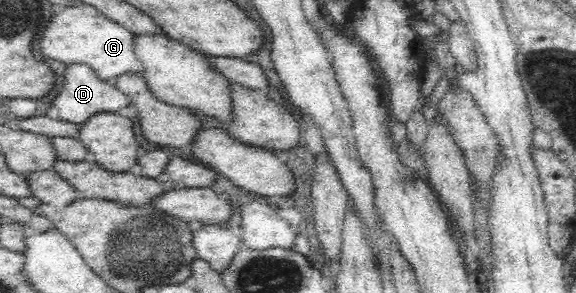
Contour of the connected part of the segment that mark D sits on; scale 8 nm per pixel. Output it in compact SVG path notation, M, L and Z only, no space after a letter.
M72 64L66 66L64 84L51 106L56 110L56 118L72 124L82 124L100 112L116 113L121 108L126 108L129 103L131 102L126 93L120 91L112 82L100 79L88 64Z

